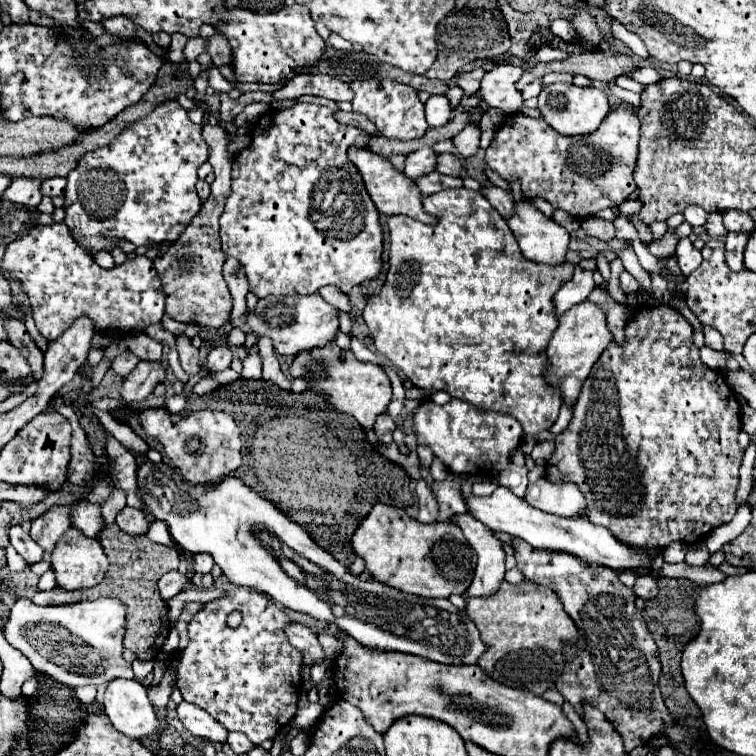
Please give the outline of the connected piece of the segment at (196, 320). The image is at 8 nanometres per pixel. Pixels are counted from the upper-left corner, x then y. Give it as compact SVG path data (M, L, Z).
M205 124L202 137L209 146L209 164L215 170L215 182L211 184L211 196L203 202L201 210L193 216L187 232L173 244L161 258L155 258L153 266L159 274L163 292L165 292L165 312L185 324L199 324L207 328L221 328L229 324L231 314L231 294L223 280L223 262L225 254L221 252L219 240L219 216L223 214L225 198L231 192L231 156L227 152L227 132L223 126Z

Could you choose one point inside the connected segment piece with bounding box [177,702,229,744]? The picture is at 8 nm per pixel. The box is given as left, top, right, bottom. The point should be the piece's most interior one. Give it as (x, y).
(199, 723)

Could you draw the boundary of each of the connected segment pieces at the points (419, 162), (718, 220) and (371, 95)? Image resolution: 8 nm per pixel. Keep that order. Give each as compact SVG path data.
M421 148L413 154L407 154L407 162L405 162L405 174L409 178L421 178L427 176L435 170L437 166L437 154L433 148Z
M709 214L709 220L707 220L705 228L707 228L707 234L711 234L715 238L727 234L727 228L723 226L723 216L721 214Z
M371 78L371 80L357 80L351 84L351 88L355 92L353 110L369 116L369 120L375 122L379 134L393 138L393 140L413 140L413 138L423 136L423 132L429 128L425 122L423 104L411 86L399 84L389 78L385 78L385 80Z

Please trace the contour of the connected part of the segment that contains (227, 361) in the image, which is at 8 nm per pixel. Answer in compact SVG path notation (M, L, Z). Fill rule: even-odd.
M217 346L207 356L207 370L211 370L211 372L227 370L231 366L231 358L233 358L233 354L231 354L229 346Z

